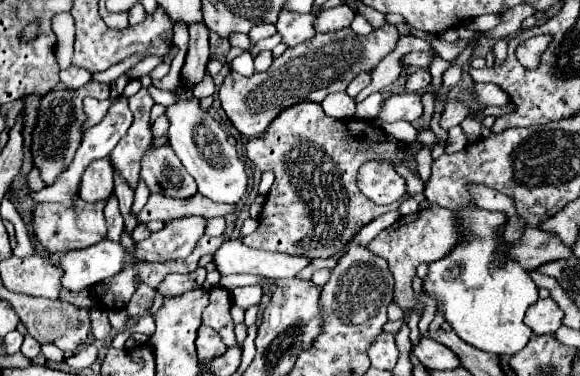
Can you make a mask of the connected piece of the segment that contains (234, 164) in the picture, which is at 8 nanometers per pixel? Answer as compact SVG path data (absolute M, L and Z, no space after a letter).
M183 76L179 78L179 90L181 92L173 90L175 102L165 110L165 116L169 118L169 146L175 150L185 170L195 178L201 192L207 190L207 198L219 204L237 204L247 190L243 158L237 154L237 148L227 142L227 134L219 122L201 108L201 100L185 96L193 90L193 84L189 84Z

